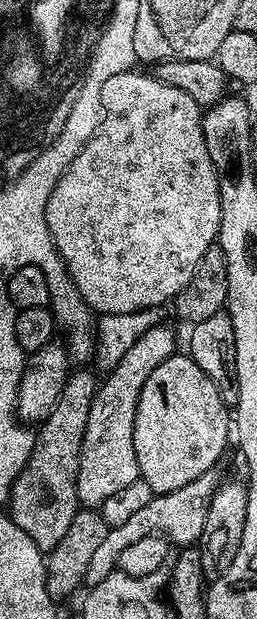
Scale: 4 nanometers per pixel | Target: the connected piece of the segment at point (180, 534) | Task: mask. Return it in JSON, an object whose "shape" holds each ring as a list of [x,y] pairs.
{"shape":[[[213,469],[202,473],[198,481],[190,481],[190,485],[182,485],[182,489],[174,489],[165,495],[153,494],[152,500],[142,509],[137,509],[127,521],[122,521],[122,525],[109,527],[106,538],[99,543],[98,550],[92,554],[90,569],[86,569],[85,584],[93,588],[105,582],[110,572],[117,570],[122,552],[129,545],[134,545],[134,541],[142,541],[142,537],[160,535],[172,545],[195,544],[204,531],[208,506],[222,483],[218,472],[219,470]]]}

